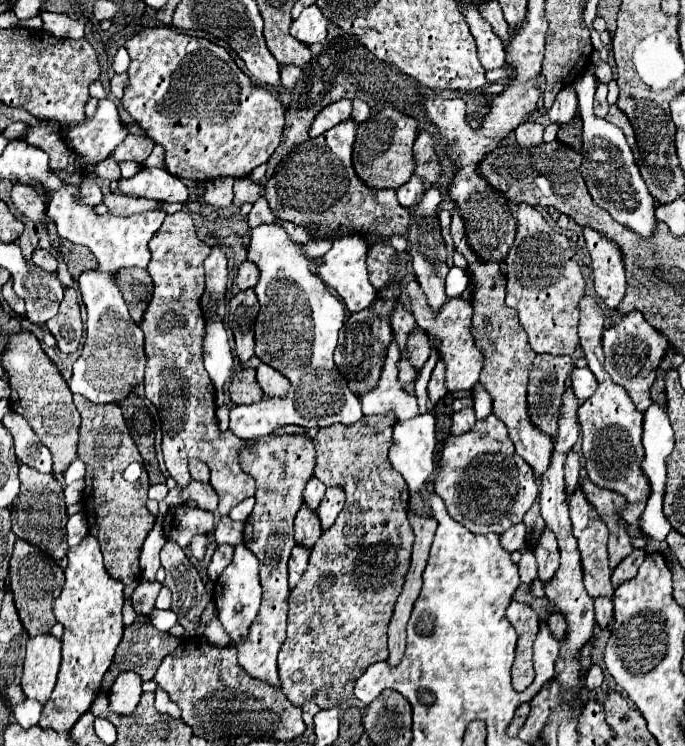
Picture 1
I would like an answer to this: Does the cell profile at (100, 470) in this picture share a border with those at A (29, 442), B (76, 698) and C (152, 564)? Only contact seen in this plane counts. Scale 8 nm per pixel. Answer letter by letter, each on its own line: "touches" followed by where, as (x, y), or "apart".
A: apart
B: touches (106, 566)
C: touches (142, 546)

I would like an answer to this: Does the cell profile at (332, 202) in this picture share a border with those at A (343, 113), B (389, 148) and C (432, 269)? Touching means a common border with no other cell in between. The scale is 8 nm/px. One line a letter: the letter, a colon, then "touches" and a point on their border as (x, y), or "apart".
A: touches (331, 127)
B: touches (356, 170)
C: touches (409, 221)

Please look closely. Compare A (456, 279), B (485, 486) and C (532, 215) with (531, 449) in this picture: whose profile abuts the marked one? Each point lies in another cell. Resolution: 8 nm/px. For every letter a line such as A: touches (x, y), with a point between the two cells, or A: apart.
A: touches (468, 277)
B: touches (514, 444)
C: touches (516, 312)

